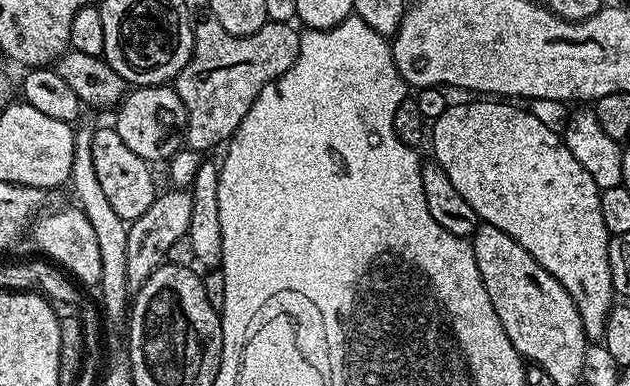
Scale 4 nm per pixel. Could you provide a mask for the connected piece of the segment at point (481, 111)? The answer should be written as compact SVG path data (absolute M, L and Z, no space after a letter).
M504 99L468 100L472 101L449 104L448 110L431 122L431 156L444 168L450 183L454 183L454 191L474 207L483 224L506 231L510 239L520 244L543 269L558 279L558 283L562 283L562 287L566 287L570 299L574 299L574 307L578 307L578 315L582 315L589 342L603 342L614 294L608 258L610 234L606 223L602 223L601 189L590 179L586 167L570 155L570 147L566 147L563 136L557 130L555 133L542 118Z

